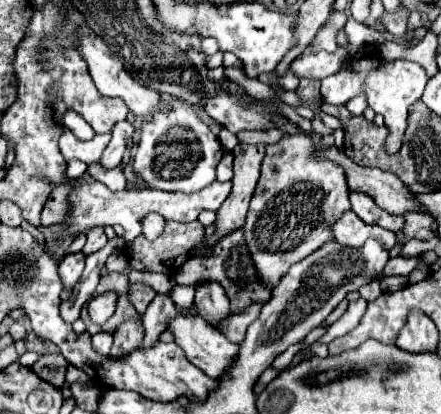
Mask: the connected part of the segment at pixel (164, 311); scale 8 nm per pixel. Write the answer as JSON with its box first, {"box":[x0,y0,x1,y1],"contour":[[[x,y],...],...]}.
{"box":[142,294,178,346],"contour":[[[158,294],[150,302],[148,310],[142,314],[142,324],[146,328],[144,346],[152,346],[154,342],[158,342],[160,332],[164,332],[164,328],[166,328],[166,320],[176,314],[178,314],[178,310],[172,304],[172,298],[168,294]]]}

